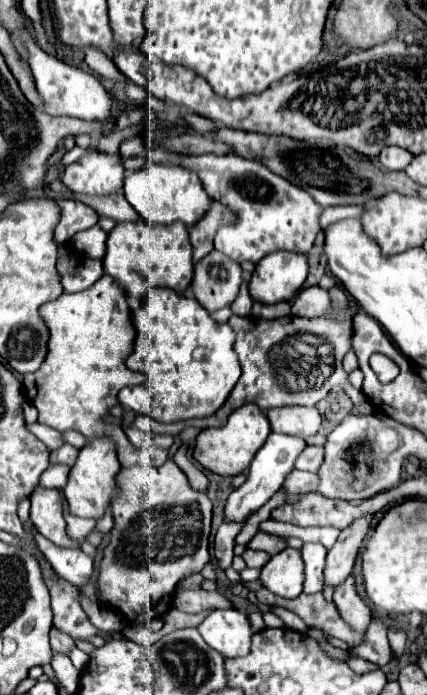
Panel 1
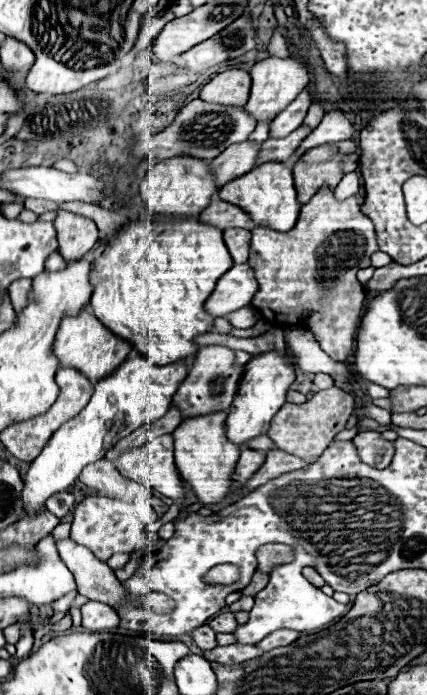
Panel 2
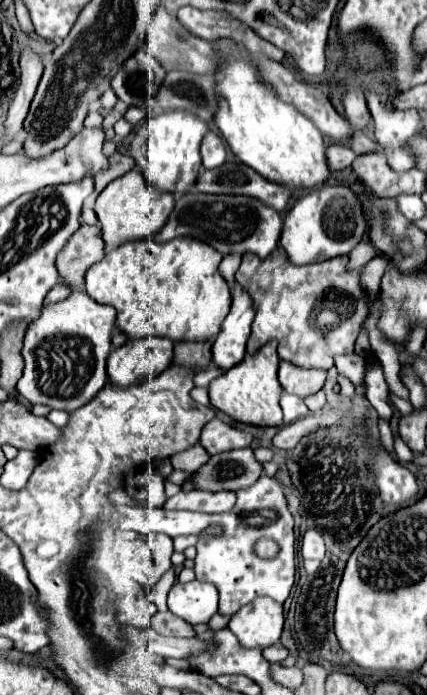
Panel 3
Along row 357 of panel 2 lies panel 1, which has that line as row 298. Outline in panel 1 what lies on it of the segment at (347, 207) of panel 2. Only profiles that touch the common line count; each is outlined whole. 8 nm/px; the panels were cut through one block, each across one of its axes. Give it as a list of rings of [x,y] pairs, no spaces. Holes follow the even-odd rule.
[[[332,286],[328,292],[332,300],[332,310],[346,312],[344,320],[336,320],[334,316],[322,316],[314,320],[298,318],[298,316],[284,316],[276,320],[234,318],[230,324],[238,332],[234,350],[242,366],[242,376],[220,410],[216,410],[212,416],[190,420],[188,424],[194,424],[198,428],[224,426],[230,412],[234,412],[236,408],[248,402],[260,404],[262,410],[270,410],[278,406],[314,406],[332,388],[344,386],[346,372],[342,370],[342,358],[352,348],[350,338],[352,338],[354,310],[350,306],[346,292],[340,286]],[[298,334],[320,336],[320,344],[310,346],[304,340],[300,340]]]

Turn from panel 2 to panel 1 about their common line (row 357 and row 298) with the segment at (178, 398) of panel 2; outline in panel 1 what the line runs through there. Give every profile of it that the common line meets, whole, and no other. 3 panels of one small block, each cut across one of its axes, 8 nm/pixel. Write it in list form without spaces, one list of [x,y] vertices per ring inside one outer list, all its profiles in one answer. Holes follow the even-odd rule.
[[[212,250],[200,262],[194,264],[192,292],[194,298],[208,310],[216,312],[230,306],[240,292],[242,268],[234,260],[228,260],[222,252]]]

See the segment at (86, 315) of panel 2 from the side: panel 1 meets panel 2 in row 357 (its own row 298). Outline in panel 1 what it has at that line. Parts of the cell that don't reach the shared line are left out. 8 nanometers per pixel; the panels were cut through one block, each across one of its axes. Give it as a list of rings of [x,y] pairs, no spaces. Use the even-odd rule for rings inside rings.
[[[104,274],[84,292],[62,292],[56,300],[40,308],[40,316],[50,328],[50,350],[42,368],[32,374],[34,390],[30,390],[30,374],[24,376],[26,396],[40,414],[38,422],[58,432],[78,430],[86,438],[110,434],[118,446],[122,468],[138,464],[136,448],[130,444],[124,430],[120,426],[106,426],[102,422],[102,416],[108,414],[108,408],[118,404],[120,388],[144,384],[146,380],[144,374],[136,374],[124,366],[126,356],[134,348],[136,334],[124,288],[120,288],[112,276]]]

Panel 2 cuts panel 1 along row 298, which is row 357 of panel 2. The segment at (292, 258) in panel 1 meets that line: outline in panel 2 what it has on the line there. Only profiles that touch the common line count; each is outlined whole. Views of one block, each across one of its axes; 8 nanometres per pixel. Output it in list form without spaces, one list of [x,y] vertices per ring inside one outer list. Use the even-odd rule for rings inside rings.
[[[266,352],[266,354],[254,356],[244,368],[240,388],[234,396],[234,402],[232,402],[230,410],[228,410],[228,418],[226,418],[226,436],[228,436],[228,440],[232,440],[232,444],[236,444],[240,448],[246,448],[246,444],[252,438],[266,434],[274,414],[286,402],[286,392],[290,390],[292,382],[294,382],[292,356],[278,354],[278,352]]]

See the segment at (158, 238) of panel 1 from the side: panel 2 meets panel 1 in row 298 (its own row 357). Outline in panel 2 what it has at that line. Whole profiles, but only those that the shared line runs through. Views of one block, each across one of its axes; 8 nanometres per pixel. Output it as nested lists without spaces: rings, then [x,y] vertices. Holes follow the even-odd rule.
[[[138,356],[134,360],[126,360],[110,378],[100,380],[94,386],[86,408],[68,424],[62,424],[48,440],[40,456],[30,464],[24,478],[26,514],[44,510],[44,502],[52,494],[64,492],[68,486],[72,486],[84,466],[102,460],[118,440],[132,434],[136,428],[140,428],[140,424],[150,424],[152,420],[164,416],[186,374],[186,364],[154,366],[146,358]]]

